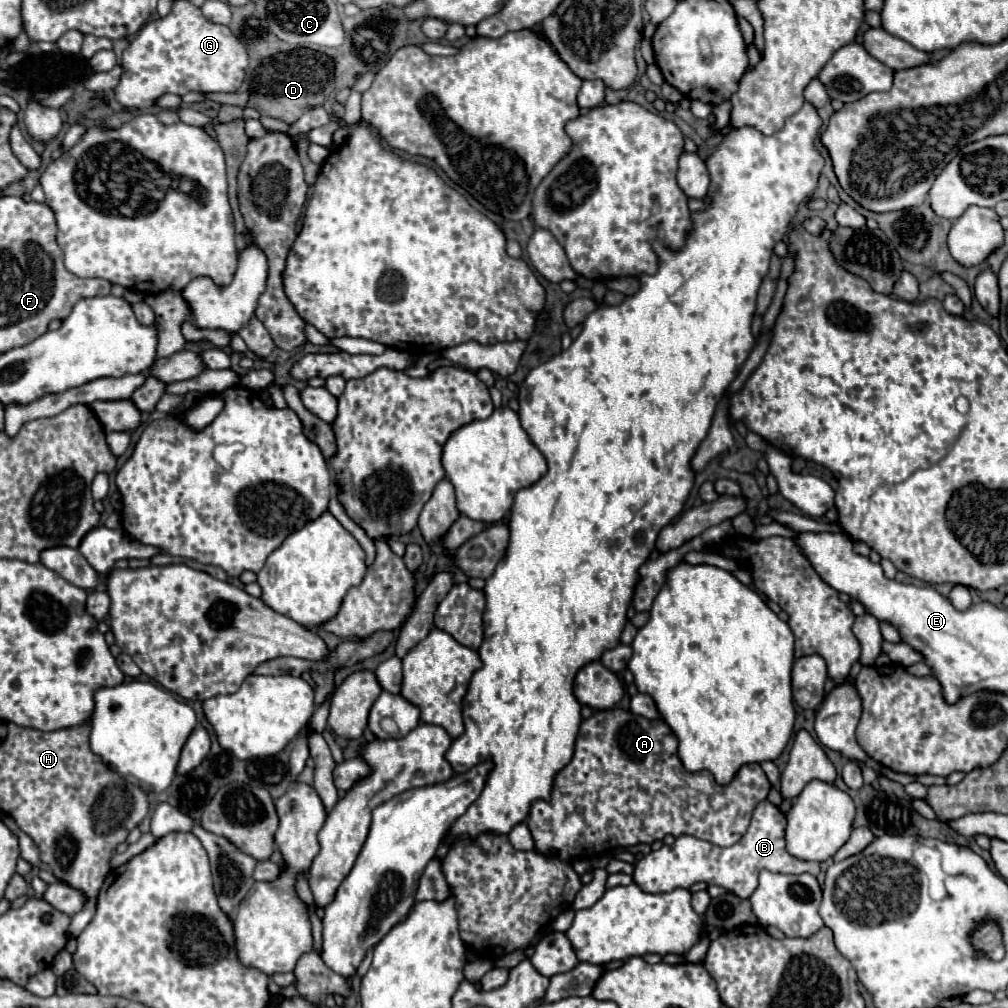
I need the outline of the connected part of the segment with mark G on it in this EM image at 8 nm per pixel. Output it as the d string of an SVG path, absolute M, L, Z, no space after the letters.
M173 1L169 15L149 21L123 51L123 75L115 87L115 99L123 107L149 109L165 93L235 93L249 65L243 43L225 25L207 21L191 1Z

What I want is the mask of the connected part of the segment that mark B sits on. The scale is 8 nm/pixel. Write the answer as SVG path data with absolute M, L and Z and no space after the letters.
M761 801L751 817L751 825L739 843L731 847L717 847L709 841L681 835L675 839L675 849L663 845L659 851L649 853L641 861L635 863L633 881L647 893L665 893L677 887L689 889L693 883L703 881L707 885L719 885L737 897L749 899L757 889L757 875L761 869L769 869L773 873L819 873L819 863L801 861L787 853L785 849L785 813L781 813L773 803Z

